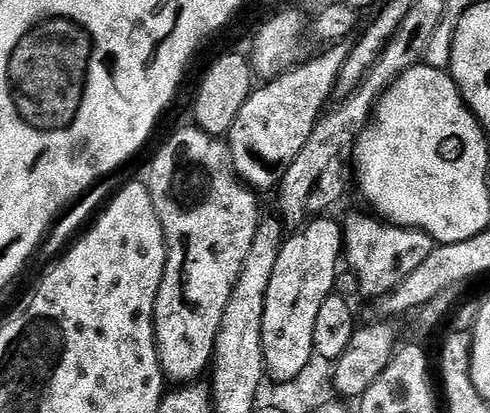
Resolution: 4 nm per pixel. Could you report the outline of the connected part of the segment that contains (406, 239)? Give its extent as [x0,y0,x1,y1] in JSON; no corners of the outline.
[342,213,434,300]

